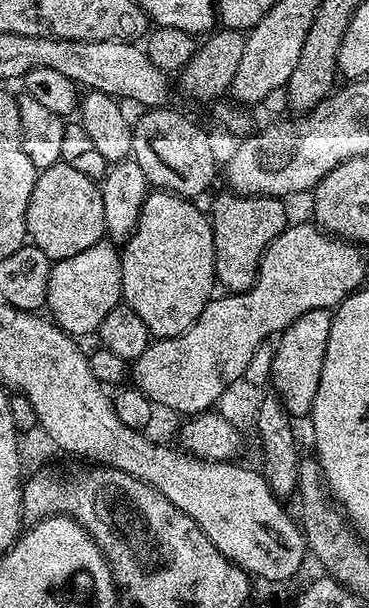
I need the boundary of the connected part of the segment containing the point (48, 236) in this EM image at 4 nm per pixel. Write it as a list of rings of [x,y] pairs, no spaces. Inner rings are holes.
[[[62,161],[41,171],[32,190],[32,200],[28,202],[26,232],[29,241],[40,248],[51,263],[77,256],[84,248],[92,248],[107,237],[101,185],[84,176],[84,172],[68,168]]]

